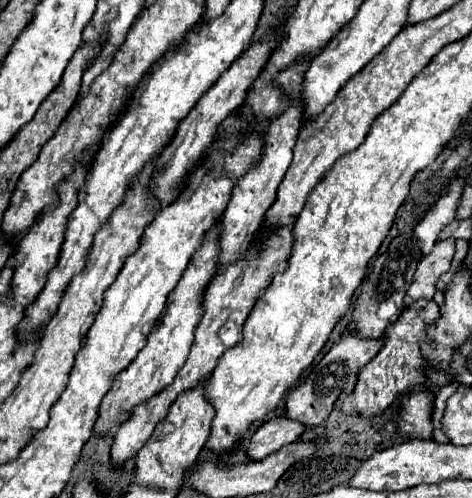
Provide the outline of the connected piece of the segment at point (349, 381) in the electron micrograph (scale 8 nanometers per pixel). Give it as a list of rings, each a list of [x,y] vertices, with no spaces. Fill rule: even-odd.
[[[344,333],[342,339],[322,357],[322,361],[314,365],[314,369],[302,381],[302,385],[288,391],[288,395],[286,395],[286,417],[294,419],[294,421],[300,421],[306,427],[322,425],[328,419],[328,415],[332,413],[334,403],[342,395],[352,393],[352,389],[356,385],[358,369],[364,363],[368,363],[372,359],[372,355],[376,355],[380,351],[382,345],[384,343],[380,339],[376,339],[376,341],[360,341],[360,339],[352,337],[352,333]]]

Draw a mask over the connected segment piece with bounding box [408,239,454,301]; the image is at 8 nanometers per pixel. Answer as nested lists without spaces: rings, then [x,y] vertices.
[[[438,241],[434,249],[422,257],[418,263],[418,269],[414,273],[414,283],[408,289],[408,299],[432,299],[436,293],[436,281],[440,279],[442,273],[450,269],[454,257],[454,241]]]

